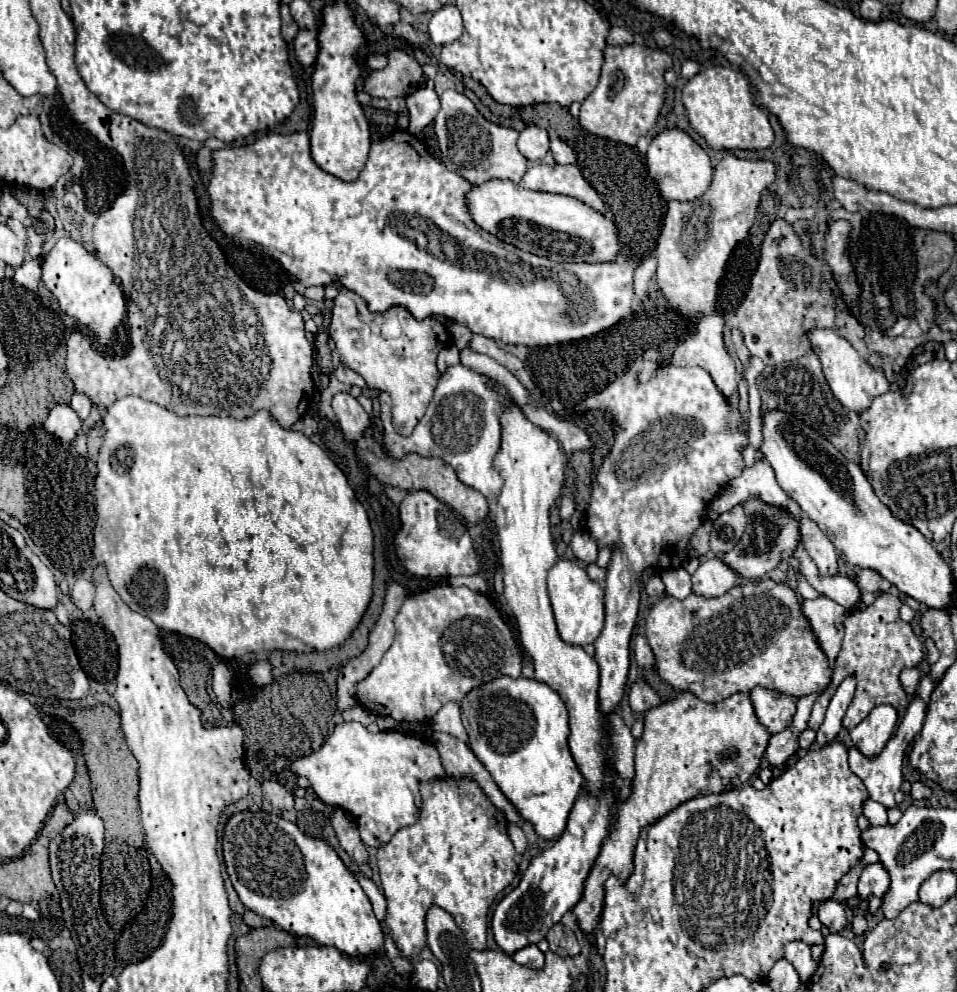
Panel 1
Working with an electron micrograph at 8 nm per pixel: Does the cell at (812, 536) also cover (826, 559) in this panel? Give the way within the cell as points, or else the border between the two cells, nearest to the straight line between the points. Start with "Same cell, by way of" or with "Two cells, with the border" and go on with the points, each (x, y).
Same cell, by way of (821, 546)

